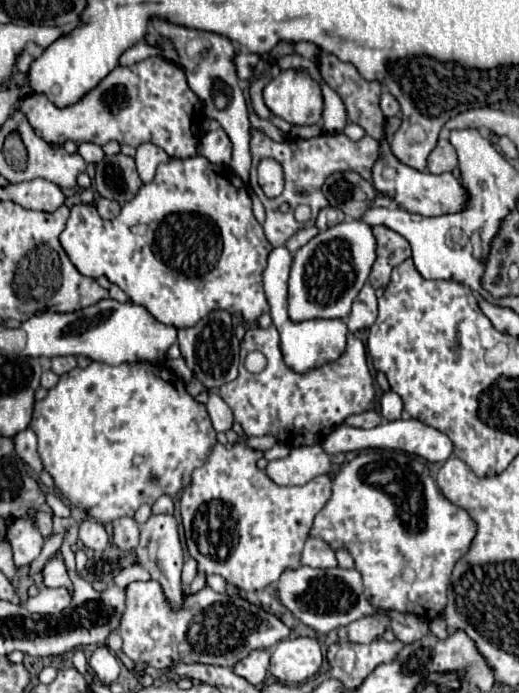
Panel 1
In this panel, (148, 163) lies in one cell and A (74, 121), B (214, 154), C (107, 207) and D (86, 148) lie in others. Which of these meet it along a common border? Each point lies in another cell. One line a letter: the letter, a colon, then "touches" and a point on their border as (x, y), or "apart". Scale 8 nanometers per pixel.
A: touches (158, 147)
B: apart
C: apart
D: apart

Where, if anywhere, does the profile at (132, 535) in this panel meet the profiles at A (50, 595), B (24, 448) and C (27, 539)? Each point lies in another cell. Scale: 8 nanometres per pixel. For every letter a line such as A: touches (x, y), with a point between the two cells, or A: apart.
A: apart
B: apart
C: apart

